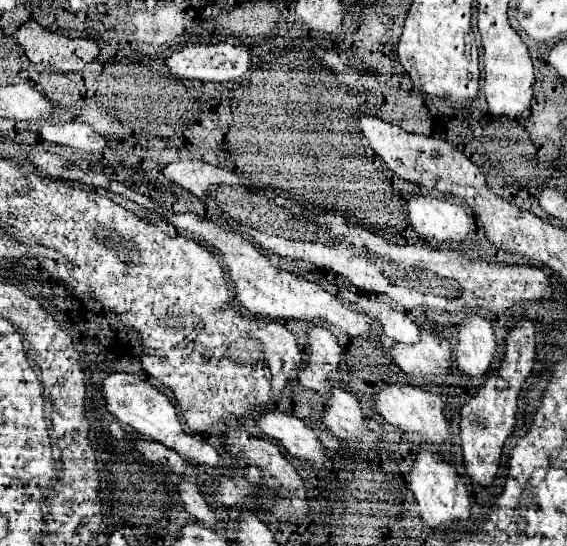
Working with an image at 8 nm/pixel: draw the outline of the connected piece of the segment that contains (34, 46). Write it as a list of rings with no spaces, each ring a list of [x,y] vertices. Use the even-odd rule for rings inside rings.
[[[27,21],[19,27],[19,33],[17,33],[17,39],[21,43],[21,47],[25,49],[25,55],[29,57],[31,65],[35,67],[41,67],[41,69],[51,69],[51,71],[59,71],[59,73],[71,73],[71,71],[79,71],[83,69],[87,63],[91,63],[97,53],[99,53],[99,47],[95,41],[91,39],[69,39],[69,37],[63,37],[63,35],[57,35],[57,33],[51,33],[47,29],[43,29],[37,21]]]

